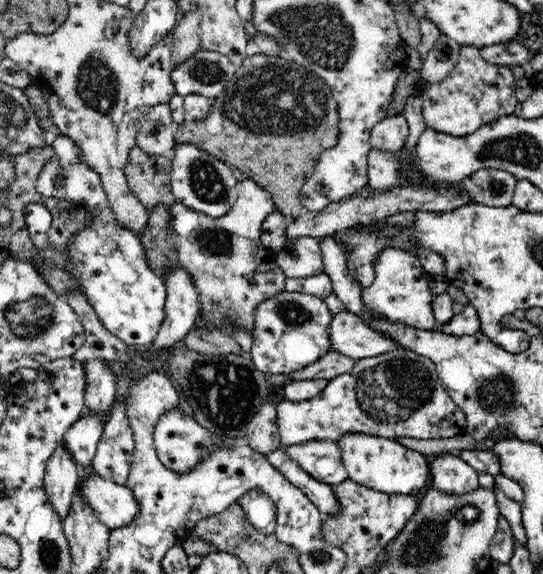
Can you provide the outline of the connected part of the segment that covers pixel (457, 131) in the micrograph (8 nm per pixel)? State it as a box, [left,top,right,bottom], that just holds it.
[420,46,517,136]

